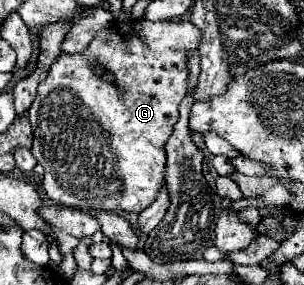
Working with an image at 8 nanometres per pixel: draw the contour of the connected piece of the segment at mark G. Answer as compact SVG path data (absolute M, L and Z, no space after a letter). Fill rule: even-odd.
M141 19L141 21L131 21L131 23L111 23L107 29L99 31L95 35L95 39L89 43L89 47L83 53L59 55L55 59L55 63L49 69L47 79L37 89L37 97L31 105L31 109L27 111L29 123L33 127L33 137L35 137L31 151L33 151L33 157L37 159L37 163L45 167L43 189L53 203L77 207L77 209L107 209L107 211L125 211L125 213L139 213L145 207L149 207L149 203L153 203L153 199L165 185L165 143L167 143L169 135L173 133L173 125L179 119L179 103L187 91L187 59L199 47L199 41L201 41L201 31L191 21L151 23L151 21ZM93 61L101 63L109 73L113 73L117 83L107 83L101 77L97 77L93 71Z

